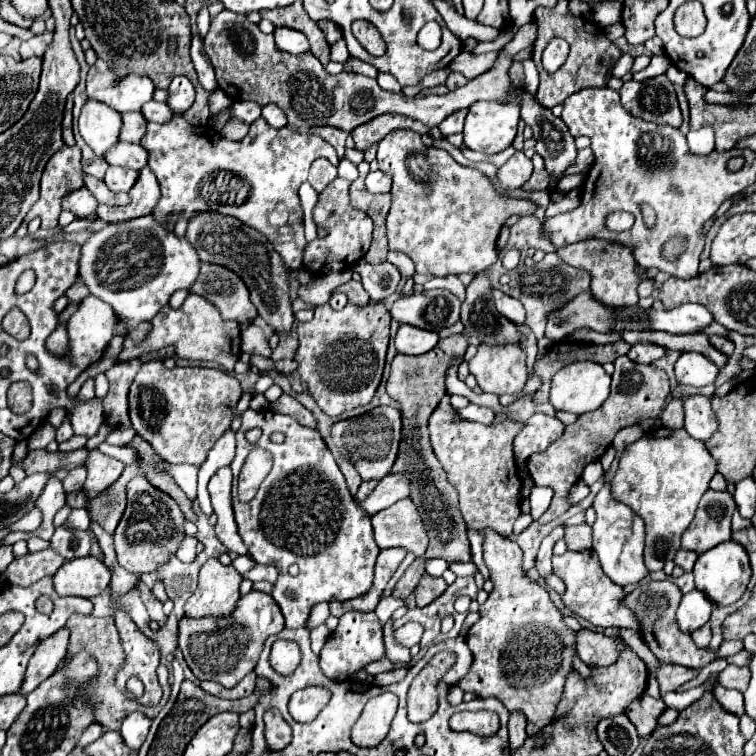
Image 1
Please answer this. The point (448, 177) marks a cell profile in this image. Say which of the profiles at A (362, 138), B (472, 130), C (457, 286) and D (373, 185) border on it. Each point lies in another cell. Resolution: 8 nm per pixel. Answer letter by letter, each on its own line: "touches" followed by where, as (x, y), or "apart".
A: touches (397, 129)
B: apart
C: touches (445, 275)
D: touches (389, 176)

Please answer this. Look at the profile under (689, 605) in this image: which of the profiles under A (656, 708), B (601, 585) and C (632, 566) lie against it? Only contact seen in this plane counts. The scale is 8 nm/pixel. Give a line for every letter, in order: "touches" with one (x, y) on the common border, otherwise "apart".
A: apart
B: apart
C: apart

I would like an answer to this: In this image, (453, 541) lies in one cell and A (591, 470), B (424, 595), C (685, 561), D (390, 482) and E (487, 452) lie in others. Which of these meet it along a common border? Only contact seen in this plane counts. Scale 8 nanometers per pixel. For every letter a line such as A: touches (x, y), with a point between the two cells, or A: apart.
A: apart
B: touches (418, 582)
C: apart
D: touches (406, 477)
E: touches (441, 463)

